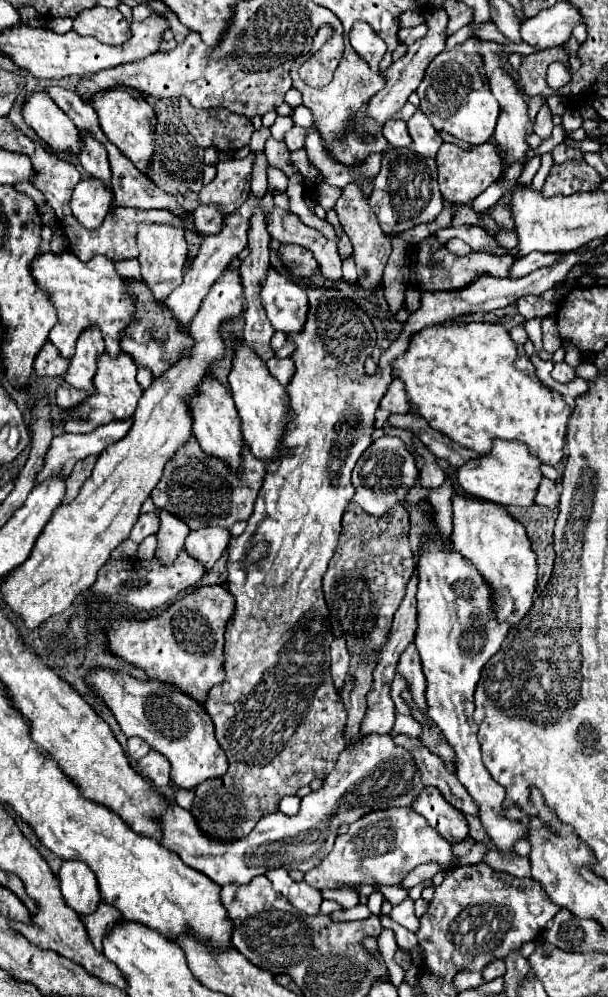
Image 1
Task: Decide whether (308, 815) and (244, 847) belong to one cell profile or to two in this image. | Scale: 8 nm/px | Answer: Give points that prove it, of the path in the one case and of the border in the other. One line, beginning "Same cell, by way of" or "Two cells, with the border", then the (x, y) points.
Same cell, by way of (276, 834)

